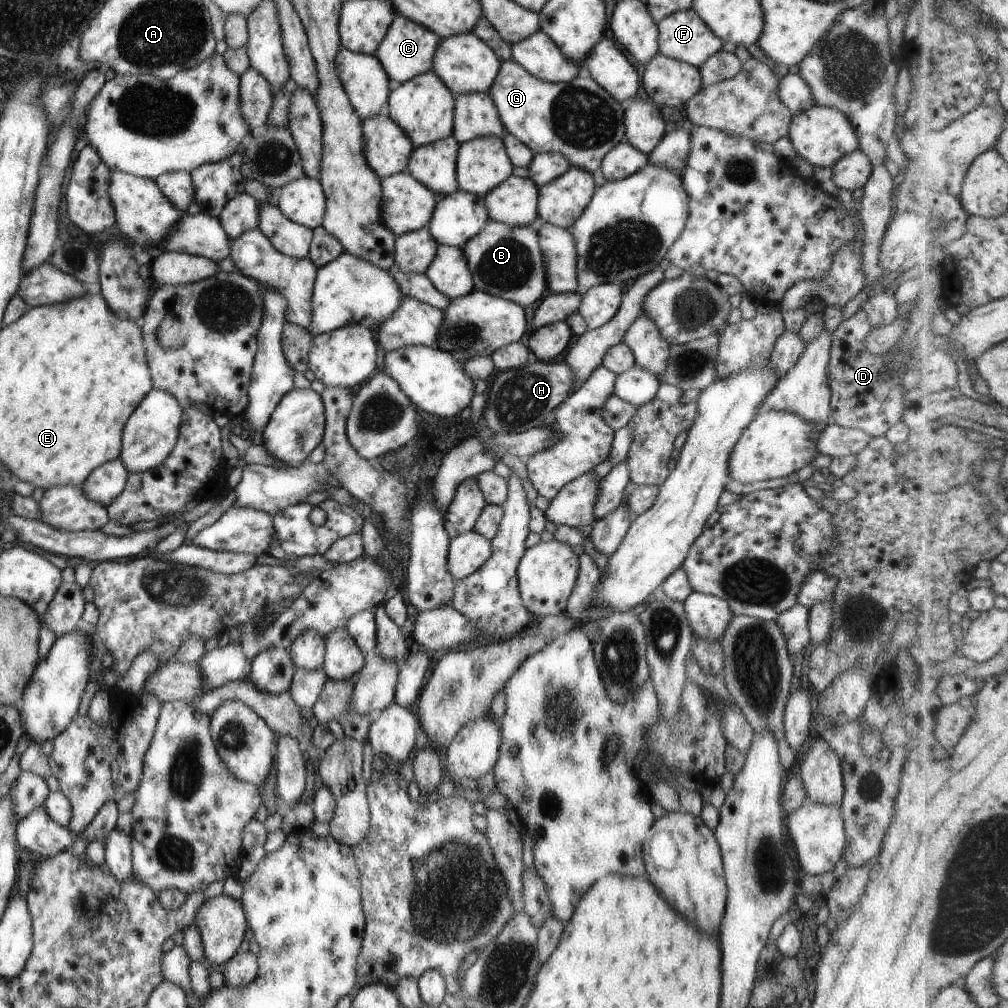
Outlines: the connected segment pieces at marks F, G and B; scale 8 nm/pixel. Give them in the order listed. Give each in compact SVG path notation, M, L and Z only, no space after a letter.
M691 8L668 14L656 26L658 53L691 66L698 68L721 48L721 40Z
M513 60L499 64L495 82L487 94L495 104L506 133L517 138L531 152L563 154L575 168L589 174L599 169L601 158L618 143L626 143L624 110L588 74L583 72L570 82L549 83L527 73Z
M491 221L461 247L475 291L519 304L525 309L547 289L545 268L535 225L509 226Z

